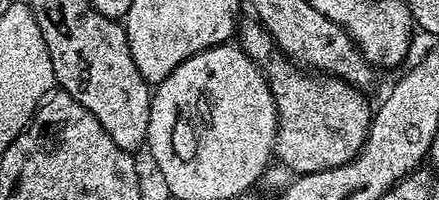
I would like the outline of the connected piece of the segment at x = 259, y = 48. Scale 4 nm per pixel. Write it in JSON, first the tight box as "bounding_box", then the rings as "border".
{"bounding_box":[239,21,373,176],"border":[[[260,21],[242,22],[239,46],[252,63],[265,74],[277,110],[276,162],[281,162],[294,176],[347,165],[365,146],[373,111],[362,88],[324,73],[310,73],[277,50],[272,36]]]}

